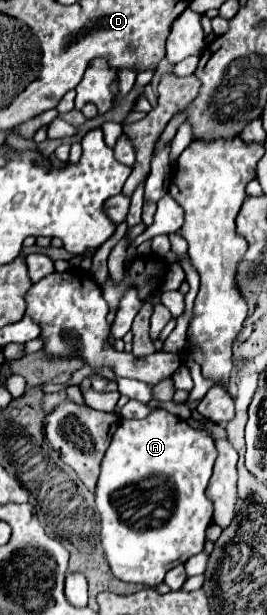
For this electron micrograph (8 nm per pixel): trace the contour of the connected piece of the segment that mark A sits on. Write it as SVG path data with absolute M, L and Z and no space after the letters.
M154 409L144 419L130 419L118 425L102 459L102 473L96 485L96 507L102 517L100 543L112 573L120 581L148 587L160 585L170 569L204 551L206 529L212 523L212 501L206 497L206 487L216 455L214 439L206 431L192 429L184 419L164 409Z

